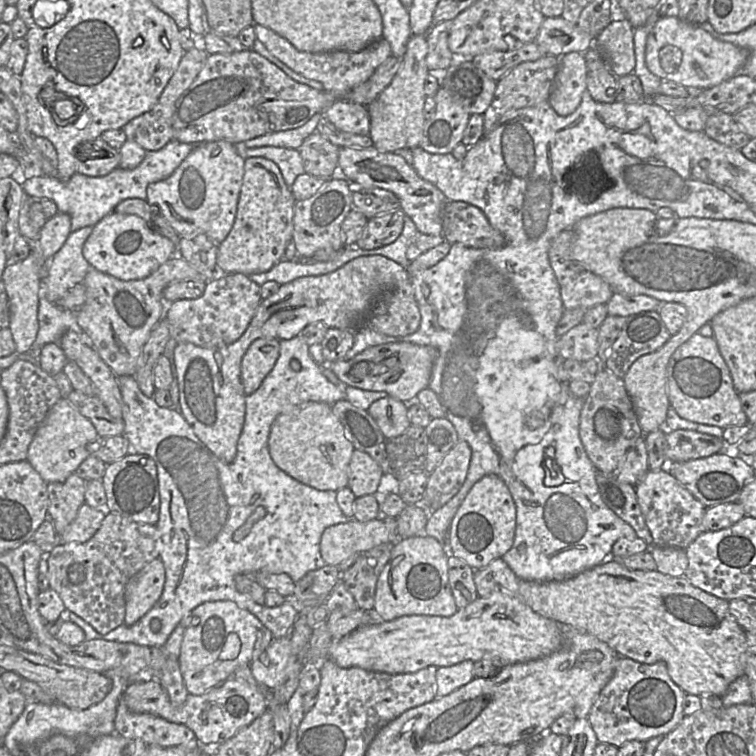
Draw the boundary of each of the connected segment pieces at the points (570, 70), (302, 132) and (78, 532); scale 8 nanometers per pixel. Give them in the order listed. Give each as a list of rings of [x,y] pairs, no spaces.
[[[570,52],[559,58],[559,70],[548,99],[550,106],[558,115],[568,116],[578,108],[582,94],[587,90],[587,73],[586,61],[582,53]]]
[[[317,113],[299,128],[268,133],[243,143],[247,148],[275,146],[299,149],[304,140],[316,131],[317,123],[321,118],[322,114]]]
[[[83,503],[78,510],[76,518],[58,535],[58,543],[83,543],[93,537],[106,516],[106,509],[92,508]]]

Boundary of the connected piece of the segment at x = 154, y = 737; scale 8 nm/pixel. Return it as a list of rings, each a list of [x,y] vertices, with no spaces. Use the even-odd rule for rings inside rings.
[[[120,699],[114,720],[115,733],[161,747],[198,748],[194,732],[184,724],[170,722],[147,713],[134,713]]]

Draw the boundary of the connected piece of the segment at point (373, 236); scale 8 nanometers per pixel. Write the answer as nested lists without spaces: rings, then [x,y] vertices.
[[[400,208],[370,218],[355,247],[373,250],[393,243],[403,231],[405,216]]]

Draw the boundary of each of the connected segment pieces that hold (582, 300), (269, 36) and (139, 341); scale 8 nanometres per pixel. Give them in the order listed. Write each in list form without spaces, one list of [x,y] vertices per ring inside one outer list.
[[[573,228],[561,231],[551,242],[549,261],[560,287],[564,310],[582,308],[587,310],[598,304],[607,304],[614,291],[601,277],[587,270],[572,257],[572,248],[575,241]]]
[[[254,23],[253,27],[256,38],[264,44],[273,56],[305,78],[322,83],[323,90],[340,98],[346,96],[354,87],[369,79],[377,67],[392,56],[390,43],[384,37],[358,52],[331,51],[310,53],[297,50],[287,39],[263,25]]]
[[[180,253],[150,276],[140,280],[119,280],[89,265],[89,271],[82,282],[86,289],[86,299],[76,313],[76,318],[102,360],[116,376],[135,377],[140,352],[153,328],[165,316],[168,305],[163,300],[163,290],[172,282],[189,280],[209,282]]]

